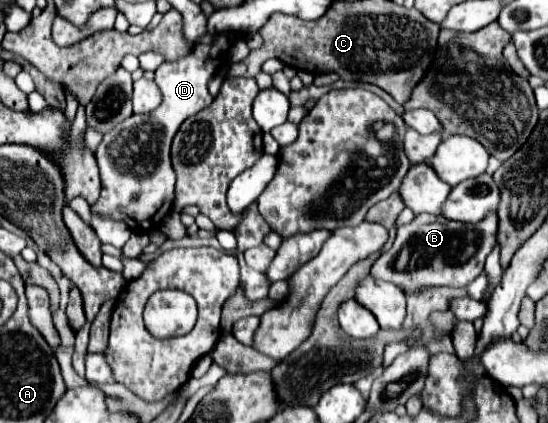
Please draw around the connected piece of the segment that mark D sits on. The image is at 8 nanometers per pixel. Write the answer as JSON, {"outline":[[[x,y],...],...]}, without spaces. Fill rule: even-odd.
{"outline":[[[220,32],[212,44],[194,44],[190,54],[186,54],[186,58],[160,64],[160,68],[156,70],[156,78],[154,80],[160,86],[162,104],[154,112],[150,112],[150,114],[134,114],[134,116],[126,118],[122,124],[118,124],[114,130],[110,130],[104,136],[102,144],[96,150],[96,160],[98,160],[100,178],[102,178],[102,196],[92,206],[94,212],[108,214],[114,220],[122,220],[136,232],[144,232],[144,230],[156,228],[164,220],[164,216],[172,208],[174,182],[176,182],[176,176],[174,176],[174,170],[172,170],[172,164],[170,164],[170,144],[172,144],[172,138],[174,138],[176,130],[180,128],[180,124],[188,116],[194,116],[204,106],[212,104],[214,98],[208,92],[208,82],[218,72],[218,66],[222,64],[222,54],[220,54],[222,52],[222,40],[226,42],[226,54],[228,54],[228,48],[236,40],[240,40],[240,36],[242,36],[240,32]],[[132,170],[150,170],[150,172],[146,176],[140,176],[140,174],[136,174]]]}

